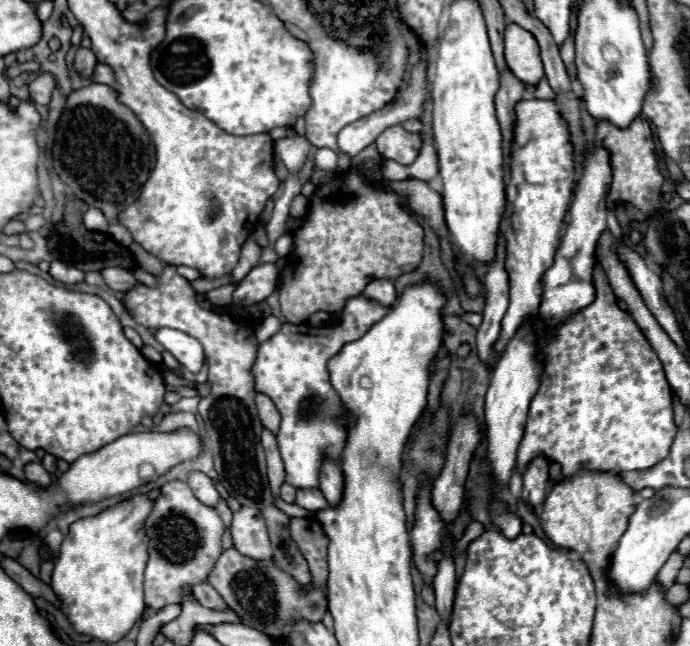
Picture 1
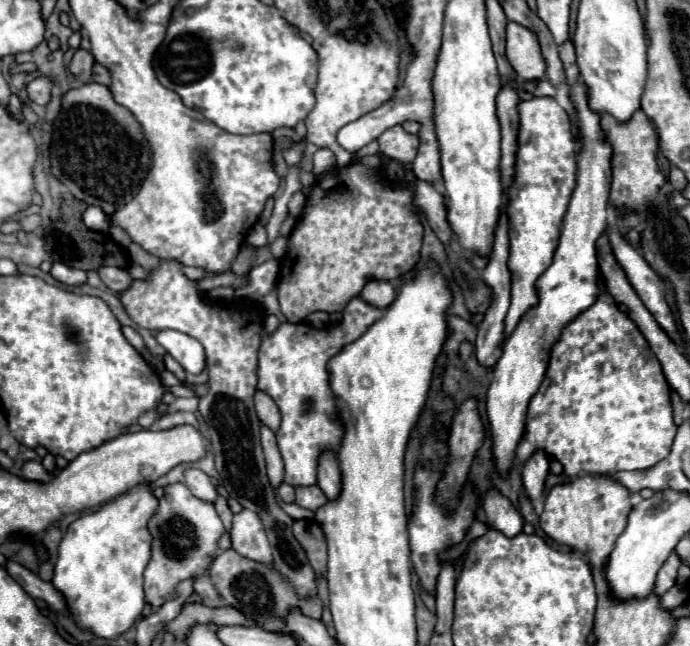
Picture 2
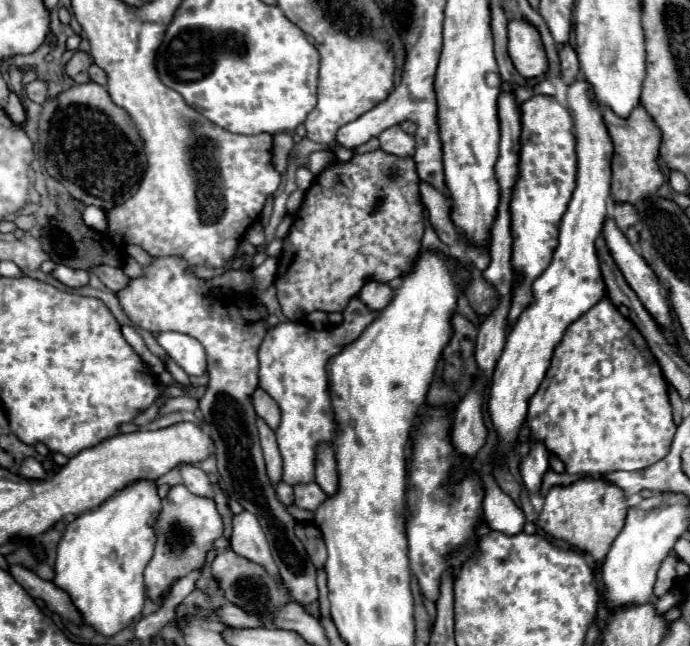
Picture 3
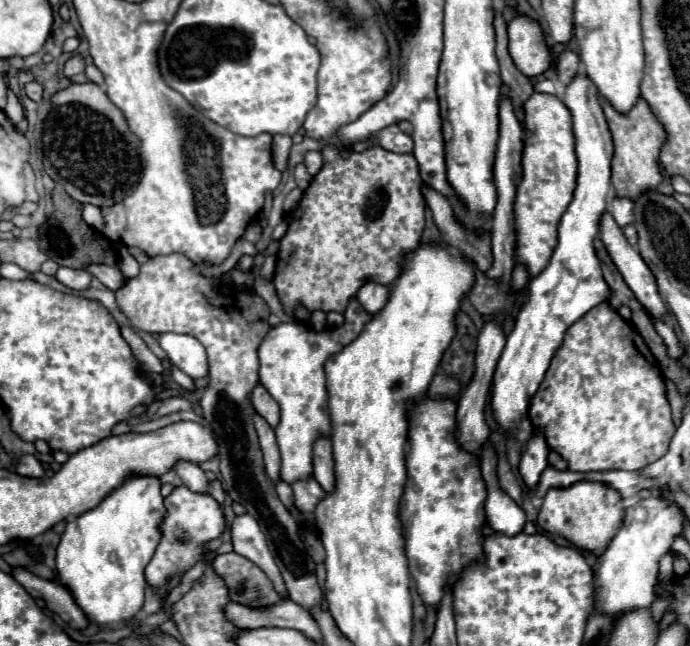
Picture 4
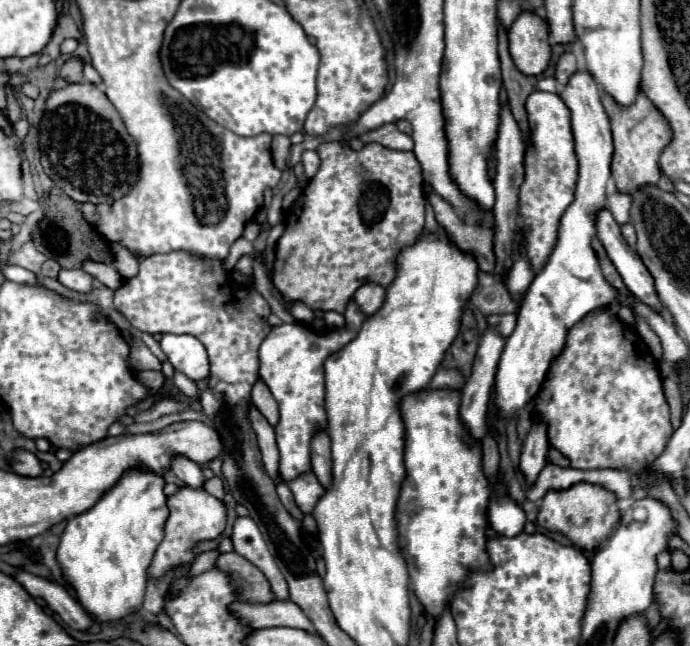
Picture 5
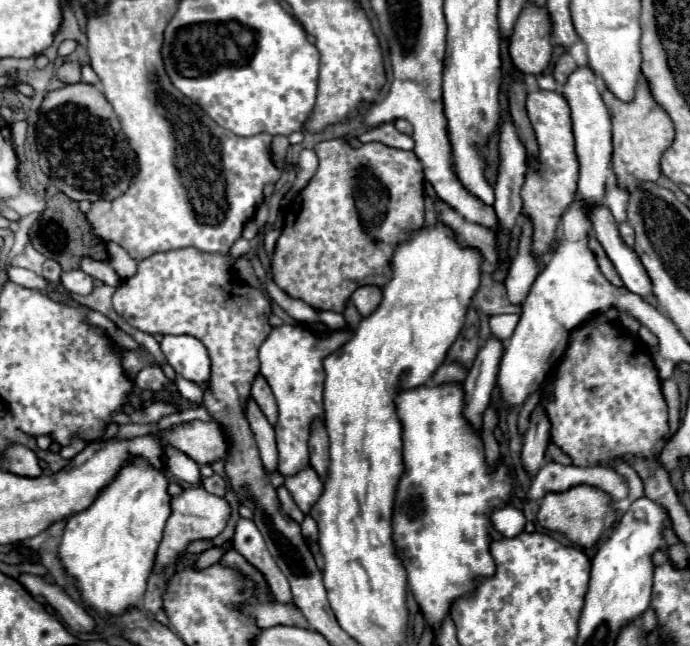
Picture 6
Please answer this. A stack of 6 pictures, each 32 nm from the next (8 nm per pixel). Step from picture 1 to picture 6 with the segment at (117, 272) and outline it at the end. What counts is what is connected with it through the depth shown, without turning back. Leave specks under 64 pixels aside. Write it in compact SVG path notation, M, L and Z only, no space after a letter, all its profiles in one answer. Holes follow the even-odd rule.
M84 258L84 260L80 262L80 268L82 268L86 274L90 274L92 278L96 278L96 280L108 284L108 286L114 286L114 288L116 288L116 286L120 284L120 278L118 278L116 270L114 270L110 264L106 264L106 262L96 262L96 260Z

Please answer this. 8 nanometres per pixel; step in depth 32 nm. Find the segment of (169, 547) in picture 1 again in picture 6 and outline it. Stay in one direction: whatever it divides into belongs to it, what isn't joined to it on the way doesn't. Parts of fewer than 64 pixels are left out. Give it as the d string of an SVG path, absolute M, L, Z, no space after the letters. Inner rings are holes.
M202 486L184 488L182 494L178 494L170 500L170 508L172 508L172 514L166 522L166 532L164 532L164 538L158 546L156 558L154 558L154 572L162 572L162 568L166 568L168 564L174 564L180 558L184 558L186 548L188 548L190 542L216 538L224 530L224 526L228 522L228 516L230 516L228 502L224 498L208 494Z

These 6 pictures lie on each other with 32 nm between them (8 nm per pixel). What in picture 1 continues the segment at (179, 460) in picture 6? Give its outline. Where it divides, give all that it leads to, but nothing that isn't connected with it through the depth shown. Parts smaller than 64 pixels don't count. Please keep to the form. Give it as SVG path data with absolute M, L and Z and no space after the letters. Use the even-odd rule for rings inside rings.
M192 472L192 474L188 476L188 484L190 484L190 488L194 490L194 494L196 494L196 498L198 498L200 502L204 502L204 504L210 506L210 508L216 508L216 506L218 506L220 494L218 494L216 486L212 484L212 480L210 480L206 474L202 474L202 472Z

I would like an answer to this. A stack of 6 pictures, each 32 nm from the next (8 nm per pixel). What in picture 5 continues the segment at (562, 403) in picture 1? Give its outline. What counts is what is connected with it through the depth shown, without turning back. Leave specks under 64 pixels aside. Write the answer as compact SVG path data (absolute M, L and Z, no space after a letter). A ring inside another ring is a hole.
M608 308L592 310L568 330L566 344L554 358L534 400L532 416L540 416L540 420L548 424L550 446L560 450L576 470L644 468L664 452L674 432L656 358L648 352L648 346L640 340L640 336L618 316L610 314Z

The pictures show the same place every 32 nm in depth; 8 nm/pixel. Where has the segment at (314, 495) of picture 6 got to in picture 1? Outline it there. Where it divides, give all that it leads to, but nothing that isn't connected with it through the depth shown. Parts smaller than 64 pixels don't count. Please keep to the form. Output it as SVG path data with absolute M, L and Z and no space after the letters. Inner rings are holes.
M316 488L314 490L298 490L296 504L302 506L304 510L312 512L312 514L316 514L318 510L324 510L328 506L324 494L320 490L316 490Z

